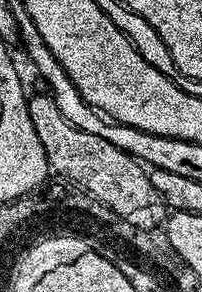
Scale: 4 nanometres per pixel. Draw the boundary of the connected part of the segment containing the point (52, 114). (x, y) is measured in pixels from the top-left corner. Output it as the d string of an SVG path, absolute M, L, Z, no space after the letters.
M41 93L29 99L28 116L32 116L32 128L36 128L40 144L44 144L51 171L55 175L58 173L59 179L77 186L111 209L119 223L127 222L127 227L136 230L157 231L157 226L159 229L168 217L168 207L160 192L152 188L147 167L131 154L120 152L116 144L108 144L104 136L80 132L76 124L60 116L60 108L56 108L49 93Z

